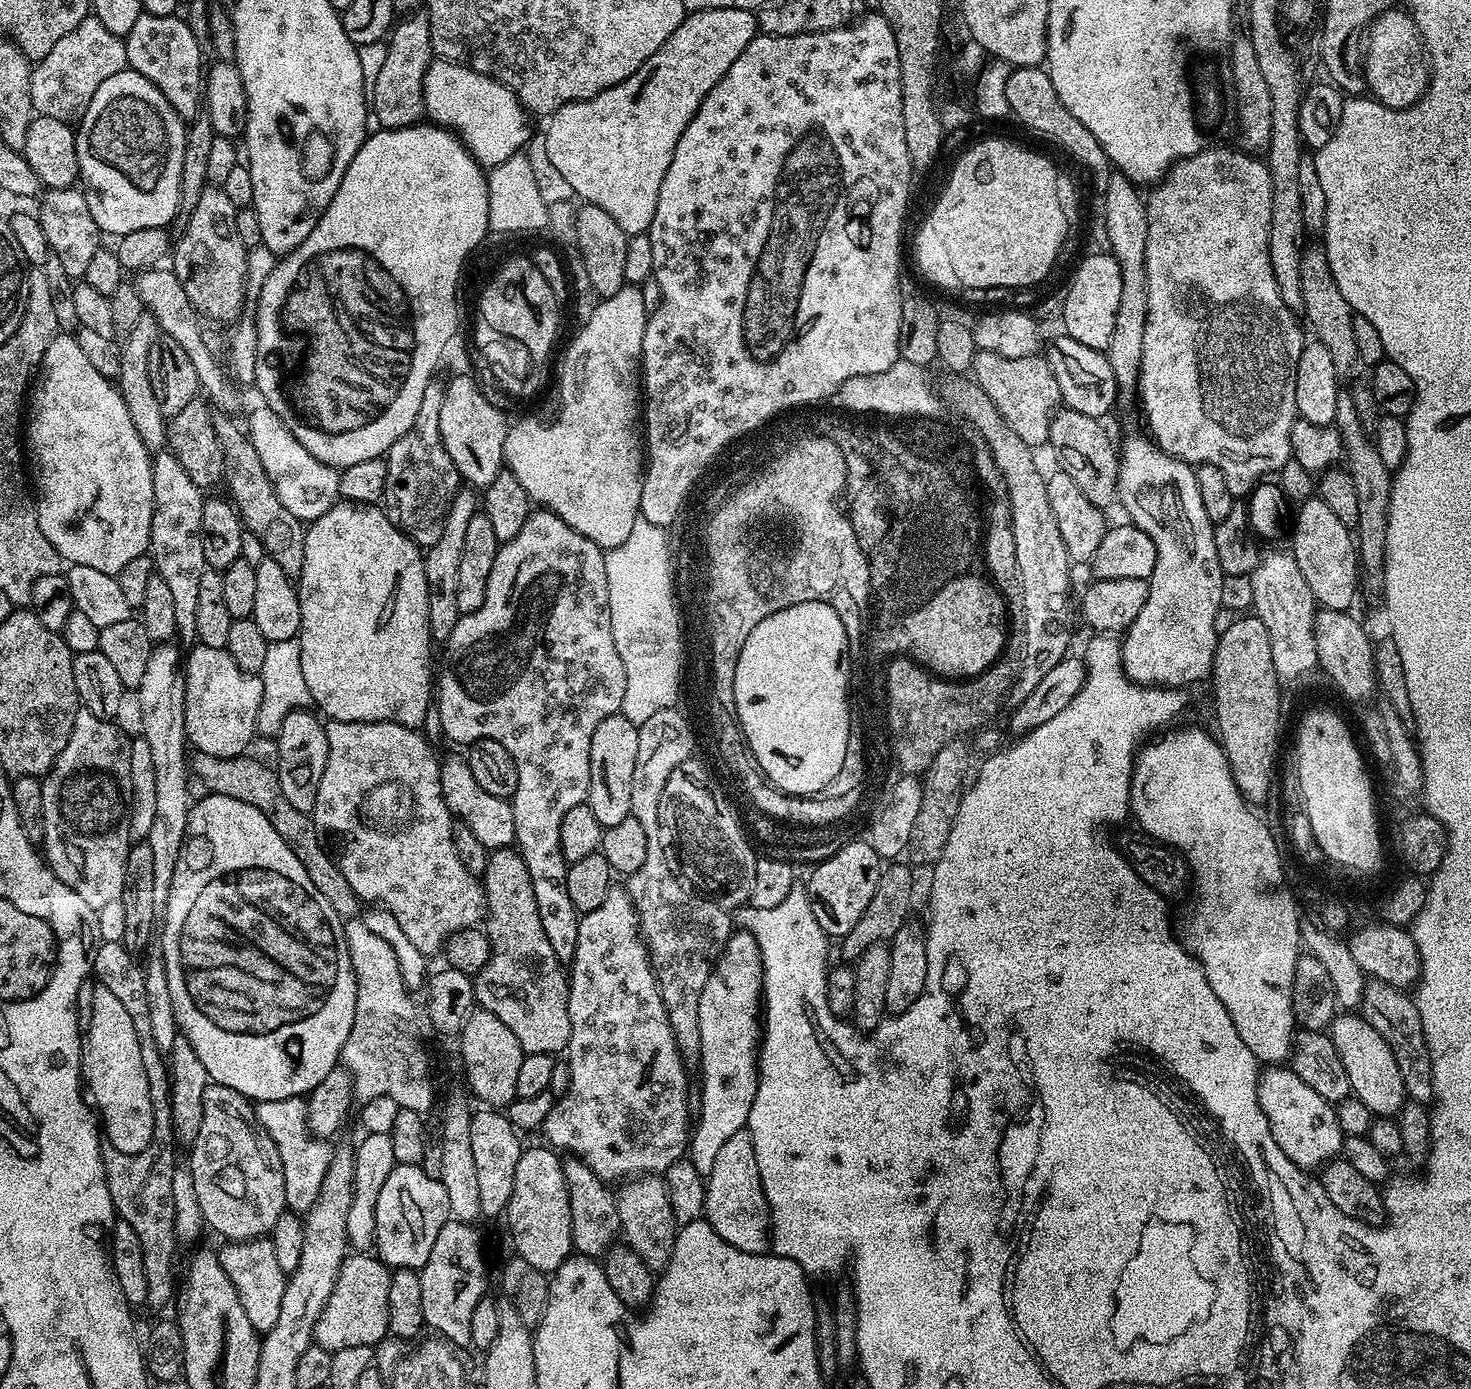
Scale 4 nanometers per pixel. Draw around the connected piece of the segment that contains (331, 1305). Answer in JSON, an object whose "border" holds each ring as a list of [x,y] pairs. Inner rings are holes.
{"border":[[[350,1254],[344,1260],[338,1282],[316,1323],[315,1343],[333,1353],[346,1346],[375,1346],[389,1335],[388,1307],[392,1272],[372,1254]],[[372,1255],[372,1256],[368,1256]]]}

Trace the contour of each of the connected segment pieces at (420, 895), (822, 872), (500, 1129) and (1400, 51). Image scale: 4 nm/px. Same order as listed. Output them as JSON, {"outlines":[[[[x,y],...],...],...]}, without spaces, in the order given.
{"outlines":[[[[328,720],[324,725],[326,730],[326,742],[328,743],[328,757],[326,758],[326,770],[322,774],[322,782],[318,782],[318,798],[311,810],[312,820],[321,833],[333,832],[344,843],[344,853],[338,856],[338,863],[342,874],[346,874],[346,882],[354,890],[354,894],[361,901],[376,900],[379,907],[390,910],[394,918],[398,918],[398,926],[406,933],[406,938],[418,946],[425,954],[439,953],[448,939],[455,932],[463,928],[477,927],[485,919],[486,905],[484,903],[484,886],[477,877],[473,876],[466,866],[462,866],[462,858],[458,858],[458,850],[454,850],[454,838],[452,829],[454,817],[446,806],[444,796],[440,792],[440,766],[441,761],[436,760],[436,752],[431,748],[429,737],[423,731],[406,726],[398,726],[394,722],[342,722],[341,720]]],[[[849,839],[830,858],[821,860],[811,869],[812,877],[806,883],[806,891],[810,898],[810,910],[822,926],[824,935],[829,938],[843,938],[854,930],[858,918],[866,914],[866,906],[870,906],[870,898],[874,898],[874,890],[878,887],[878,878],[882,871],[880,855],[873,850],[867,839]]],[[[480,1111],[473,1115],[470,1122],[470,1151],[474,1154],[474,1166],[478,1170],[480,1215],[484,1218],[503,1217],[508,1210],[510,1190],[514,1190],[514,1166],[518,1166],[518,1158],[522,1151],[522,1143],[520,1144],[519,1140],[521,1137],[503,1111]]],[[[1398,8],[1386,9],[1366,29],[1366,47],[1362,52],[1364,83],[1379,103],[1388,108],[1409,108],[1428,91],[1430,60],[1424,51],[1416,23],[1407,11],[1399,12]]]]}

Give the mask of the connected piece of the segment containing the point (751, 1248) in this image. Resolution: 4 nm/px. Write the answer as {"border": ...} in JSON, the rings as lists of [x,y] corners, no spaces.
{"border":[[[747,1130],[733,1134],[718,1153],[714,1170],[706,1177],[704,1185],[703,1219],[715,1230],[718,1238],[730,1242],[743,1252],[764,1254],[770,1248],[770,1217],[766,1194],[754,1158],[754,1142]]]}

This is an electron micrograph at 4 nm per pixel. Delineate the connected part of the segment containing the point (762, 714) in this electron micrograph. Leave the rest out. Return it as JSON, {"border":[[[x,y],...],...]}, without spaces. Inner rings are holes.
{"border":[[[824,601],[802,602],[798,606],[778,610],[778,614],[770,614],[770,618],[762,618],[762,622],[758,622],[758,626],[754,626],[754,630],[750,630],[750,638],[746,638],[746,646],[742,646],[742,654],[738,654],[738,666],[734,670],[734,702],[736,703],[736,718],[739,729],[743,736],[752,736],[752,748],[756,748],[756,756],[760,756],[760,764],[764,764],[764,768],[768,768],[768,772],[772,772],[772,780],[780,780],[780,784],[784,784],[784,788],[792,788],[792,792],[812,792],[812,788],[820,788],[820,784],[826,783],[828,776],[832,776],[832,772],[836,772],[836,768],[840,768],[840,756],[844,756],[844,736],[848,736],[848,716],[844,716],[844,707],[850,703],[850,668],[846,663],[848,660],[849,635],[849,629],[842,624],[838,614],[829,606],[826,606]]]}

